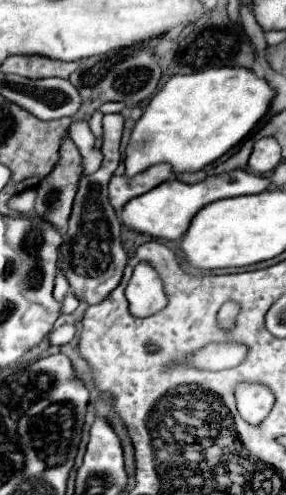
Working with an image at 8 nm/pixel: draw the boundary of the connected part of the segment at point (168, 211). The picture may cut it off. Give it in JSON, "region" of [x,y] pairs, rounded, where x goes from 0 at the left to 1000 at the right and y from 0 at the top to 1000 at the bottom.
{"region":[[[822,341],[822,345],[794,345],[794,349],[766,349],[766,354],[731,354],[724,362],[675,370],[675,374],[640,370],[626,362],[591,362],[577,370],[563,370],[556,378],[514,386],[507,394],[458,402],[423,426],[423,446],[430,446],[430,455],[444,455],[486,471],[514,471],[542,483],[570,483],[570,487],[633,483],[654,471],[668,442],[717,414],[766,406],[766,402],[892,394],[892,390],[927,386],[934,374],[941,374],[941,362],[885,354],[885,349],[850,345],[850,341]]]}

